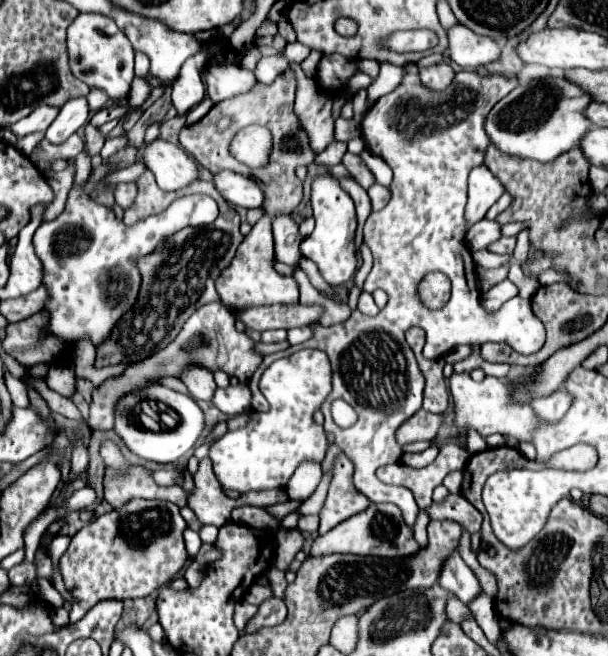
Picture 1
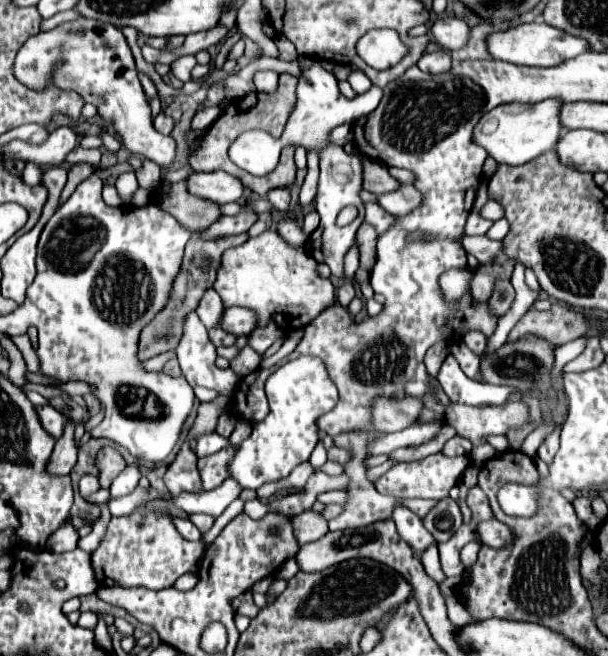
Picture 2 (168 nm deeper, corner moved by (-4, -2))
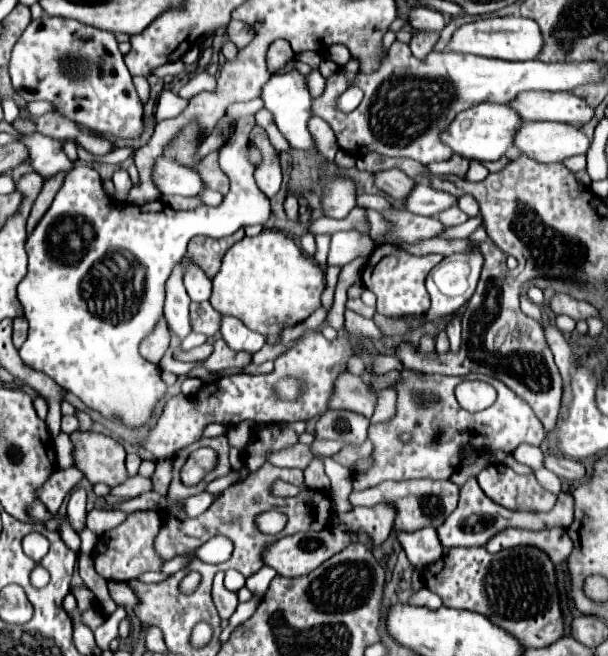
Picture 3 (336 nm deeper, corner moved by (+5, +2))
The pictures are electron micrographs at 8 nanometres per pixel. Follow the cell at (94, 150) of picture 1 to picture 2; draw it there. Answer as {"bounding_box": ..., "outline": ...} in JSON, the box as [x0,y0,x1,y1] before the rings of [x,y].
{"bounding_box":[59,163,93,203],"outline":[[[77,163],[77,165],[73,165],[73,167],[69,169],[69,179],[67,179],[65,187],[63,187],[63,193],[61,193],[61,197],[59,197],[59,203],[65,203],[65,201],[69,199],[69,195],[75,191],[75,187],[77,187],[81,181],[85,181],[91,173],[93,173],[93,167],[91,167],[89,163]]]}

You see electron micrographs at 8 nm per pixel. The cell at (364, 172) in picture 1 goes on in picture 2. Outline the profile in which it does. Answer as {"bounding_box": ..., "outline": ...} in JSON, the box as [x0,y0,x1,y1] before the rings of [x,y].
{"bounding_box":[363,157,401,195],"outline":[[[363,157],[363,165],[365,165],[365,175],[363,175],[363,189],[375,193],[375,195],[383,195],[383,193],[391,193],[397,191],[401,187],[401,183],[389,175],[387,167],[381,161]]]}

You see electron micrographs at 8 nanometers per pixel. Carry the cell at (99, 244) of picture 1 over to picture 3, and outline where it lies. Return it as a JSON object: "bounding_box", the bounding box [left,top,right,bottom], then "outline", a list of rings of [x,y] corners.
{"bounding_box":[18,99,270,433],"outline":[[[252,99],[248,103],[234,103],[228,107],[226,115],[234,117],[236,119],[236,131],[234,135],[226,141],[228,145],[220,149],[220,167],[222,169],[228,169],[228,175],[230,175],[230,191],[224,195],[222,203],[218,207],[198,207],[194,211],[174,211],[172,207],[168,207],[164,201],[152,201],[152,203],[146,203],[146,205],[132,205],[132,203],[122,203],[122,201],[116,201],[116,199],[110,199],[104,191],[102,191],[102,179],[100,175],[90,167],[90,165],[74,165],[74,169],[66,175],[64,179],[64,187],[56,193],[54,197],[54,203],[52,207],[44,213],[44,217],[40,219],[40,223],[36,225],[36,229],[28,235],[28,241],[26,241],[26,253],[28,253],[28,273],[26,277],[20,281],[18,285],[18,301],[22,303],[22,309],[24,309],[24,317],[28,319],[30,323],[30,331],[28,331],[28,339],[26,343],[22,345],[20,349],[20,357],[22,361],[36,369],[36,371],[42,371],[46,373],[48,377],[52,377],[60,387],[64,387],[64,391],[74,391],[74,395],[78,399],[84,401],[84,405],[88,409],[94,409],[98,411],[102,417],[106,419],[112,419],[112,421],[120,421],[126,429],[138,433],[140,429],[148,427],[150,423],[150,417],[156,409],[156,405],[160,403],[160,399],[164,399],[166,395],[166,389],[168,385],[162,381],[162,371],[158,365],[154,363],[148,363],[146,359],[140,357],[136,345],[140,345],[140,341],[154,329],[154,325],[158,323],[158,319],[162,317],[162,307],[164,307],[164,287],[166,287],[166,281],[168,281],[168,275],[172,273],[172,267],[176,267],[176,263],[182,261],[184,257],[184,251],[186,251],[186,245],[192,237],[196,235],[204,235],[204,237],[214,237],[214,239],[222,239],[222,237],[228,237],[232,233],[236,233],[240,227],[248,227],[248,225],[254,225],[254,223],[264,223],[268,217],[270,217],[270,201],[266,199],[266,195],[256,187],[256,181],[254,181],[254,167],[248,163],[246,159],[246,145],[248,145],[248,137],[250,137],[250,131],[254,127],[254,115],[262,109],[262,101],[260,99]]]}

